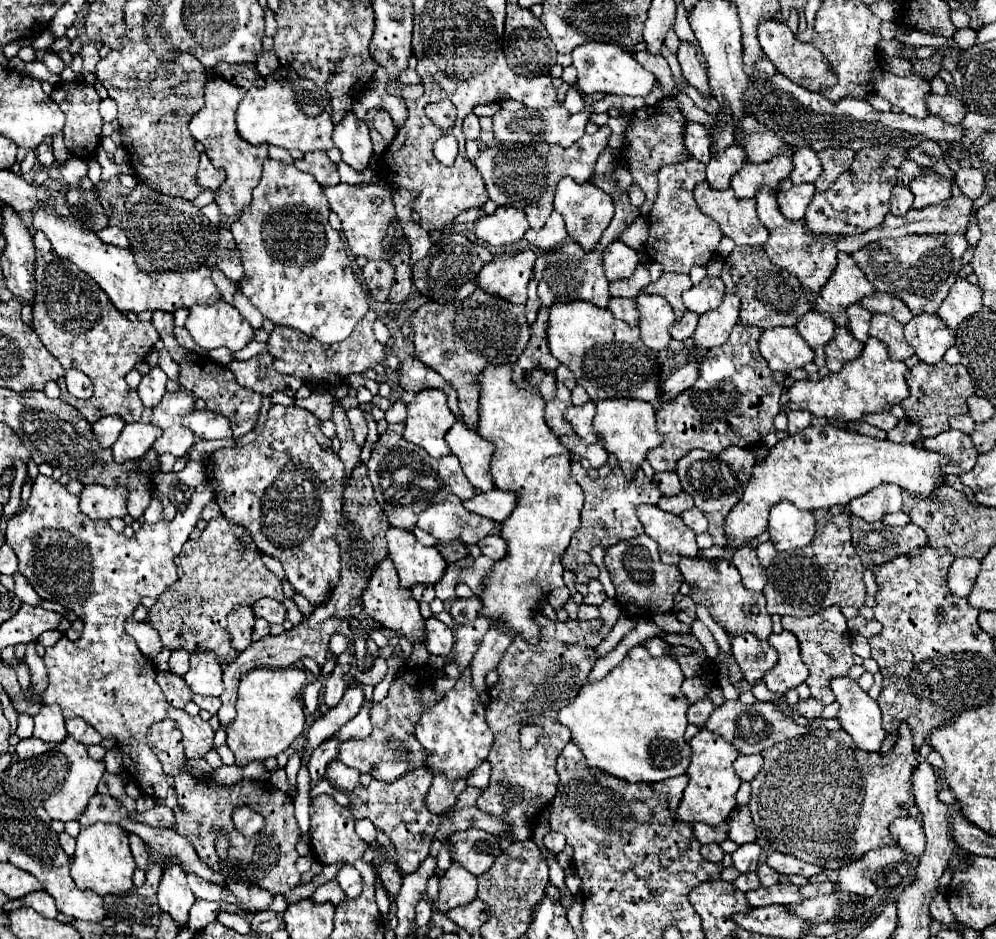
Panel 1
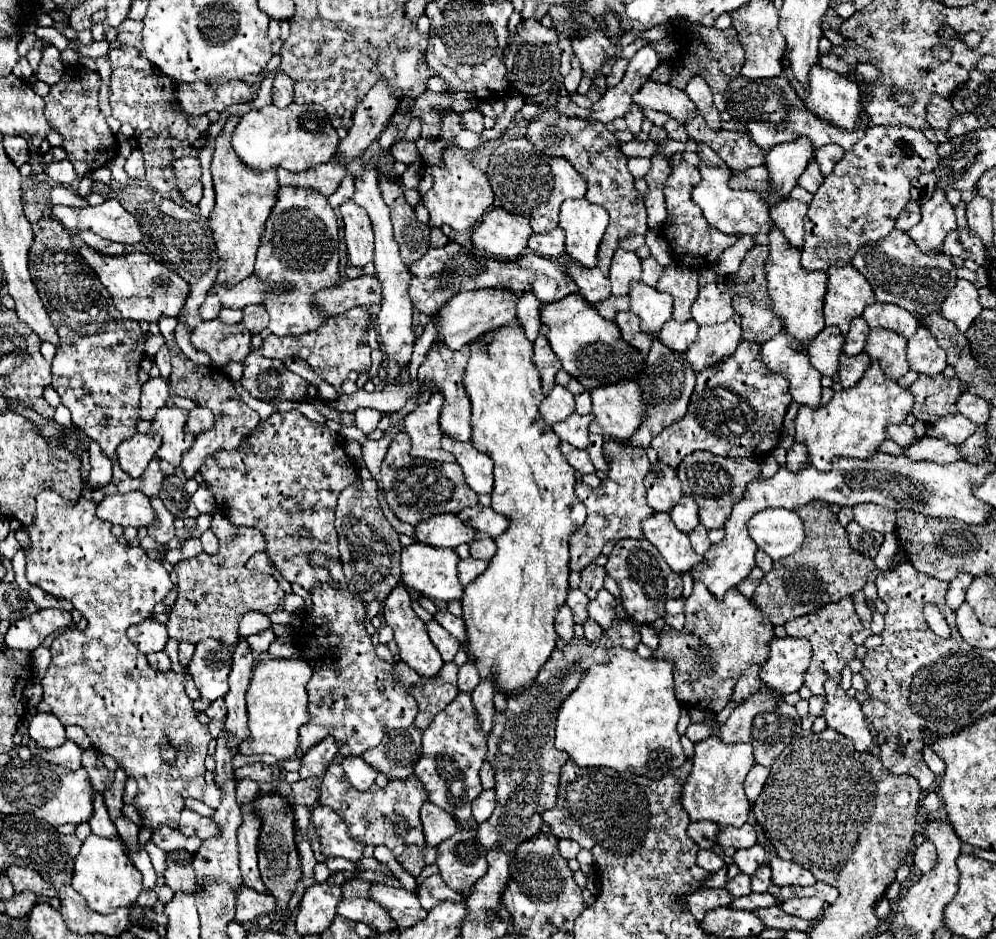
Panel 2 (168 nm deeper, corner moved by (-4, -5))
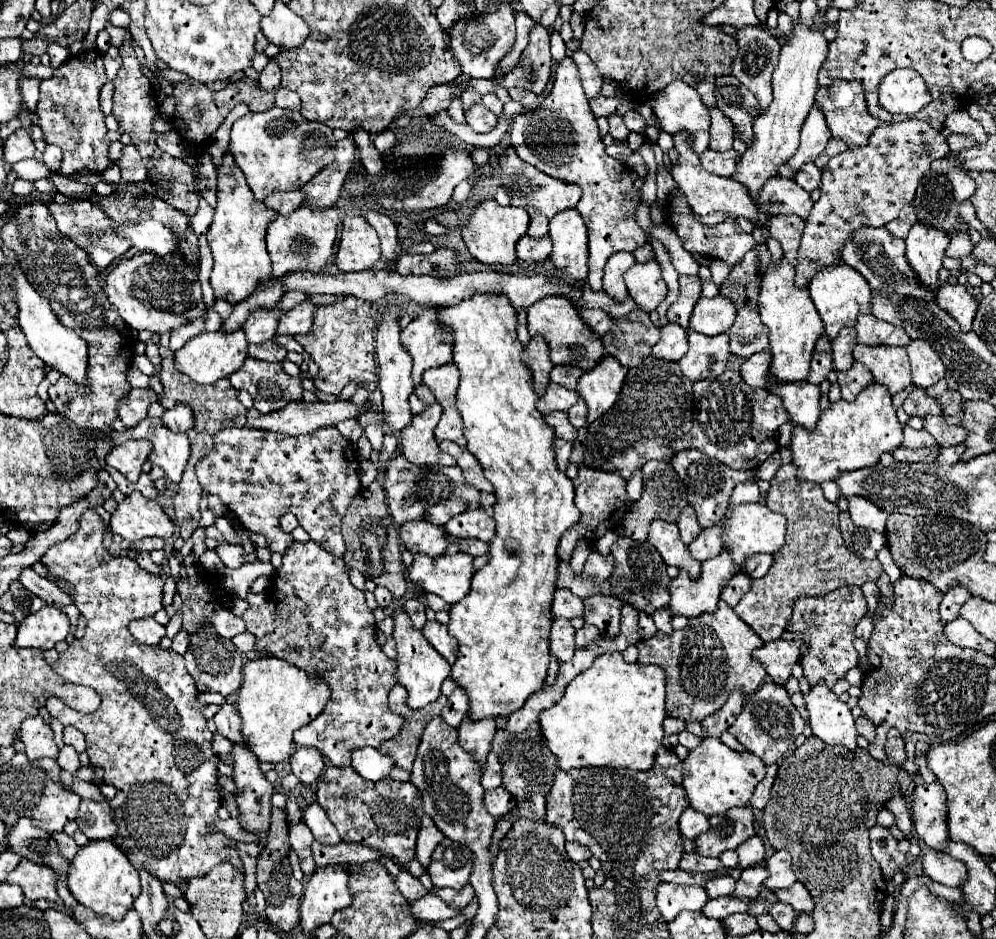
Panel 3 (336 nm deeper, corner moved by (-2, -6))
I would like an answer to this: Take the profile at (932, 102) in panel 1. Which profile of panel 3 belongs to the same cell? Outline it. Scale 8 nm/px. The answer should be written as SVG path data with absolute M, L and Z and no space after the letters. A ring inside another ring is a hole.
M949 134L947 144L949 144L951 150L965 150L965 148L975 146L977 142L975 142L975 138L971 138L967 134Z

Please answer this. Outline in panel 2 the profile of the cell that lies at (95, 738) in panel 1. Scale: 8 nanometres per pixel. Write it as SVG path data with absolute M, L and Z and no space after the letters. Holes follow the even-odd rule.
M67 727L67 739L75 741L81 749L89 749L91 747L91 739L87 737L87 733L81 727Z

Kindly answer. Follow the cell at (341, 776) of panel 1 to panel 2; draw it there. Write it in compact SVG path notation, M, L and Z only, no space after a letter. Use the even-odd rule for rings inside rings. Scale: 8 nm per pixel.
M355 755L345 757L341 767L345 769L345 773L347 773L349 781L353 783L353 787L357 787L359 791L369 789L375 783L377 775L379 775L379 771L373 765L369 765L363 757L355 757Z

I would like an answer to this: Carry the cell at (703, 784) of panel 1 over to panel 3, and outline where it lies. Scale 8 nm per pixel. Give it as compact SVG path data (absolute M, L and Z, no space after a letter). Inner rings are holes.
M703 738L695 750L689 750L683 766L683 788L687 792L687 800L693 810L705 816L725 814L735 806L747 806L755 786L765 774L765 764L755 754L735 752L719 738Z

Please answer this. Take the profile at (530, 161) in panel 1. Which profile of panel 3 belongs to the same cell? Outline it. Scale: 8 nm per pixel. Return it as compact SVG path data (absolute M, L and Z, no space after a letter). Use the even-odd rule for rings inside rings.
M507 146L499 154L499 180L501 180L501 186L505 186L509 190L509 194L511 194L511 206L521 206L521 208L525 208L529 212L531 224L529 224L527 234L531 238L545 236L549 232L549 220L557 212L567 210L571 206L577 206L577 202L581 198L581 190L579 190L577 184L569 184L569 182L563 182L563 180L557 180L553 176L543 174L533 164L523 162L517 156L517 150L513 146Z

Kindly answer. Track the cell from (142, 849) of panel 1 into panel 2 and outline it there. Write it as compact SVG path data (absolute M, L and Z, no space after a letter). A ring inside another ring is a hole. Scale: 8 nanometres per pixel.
M117 817L115 819L115 827L117 827L117 831L119 831L119 835L121 835L121 839L123 841L127 841L127 845L137 845L137 835L139 835L139 827L133 823L133 821L129 821L127 817Z

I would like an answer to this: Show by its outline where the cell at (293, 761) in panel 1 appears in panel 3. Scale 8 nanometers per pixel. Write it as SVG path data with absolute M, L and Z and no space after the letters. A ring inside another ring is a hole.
M309 540L307 544L293 542L287 554L283 556L283 566L275 570L275 574L271 576L269 586L275 586L275 588L267 592L267 604L251 606L243 614L247 630L257 636L255 650L269 652L277 658L293 662L295 666L303 668L307 676L317 674L331 688L331 698L323 714L319 714L315 722L309 722L307 726L295 732L295 744L321 750L321 754L333 766L347 766L351 762L351 750L363 748L363 746L379 748L383 742L391 740L405 724L403 716L393 714L387 702L391 688L397 684L397 676L395 676L397 662L389 660L385 652L377 646L373 612L365 604L365 594L351 584L345 562L329 554L327 550L323 550L313 540Z

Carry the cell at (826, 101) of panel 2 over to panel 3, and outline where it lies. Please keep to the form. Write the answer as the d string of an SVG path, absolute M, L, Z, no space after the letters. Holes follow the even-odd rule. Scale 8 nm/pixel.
M835 80L831 86L821 86L817 90L815 102L821 106L821 110L825 114L825 122L827 122L831 136L841 138L847 146L863 146L863 142L867 142L871 130L881 126L881 122L867 112L863 88L859 86L859 82Z

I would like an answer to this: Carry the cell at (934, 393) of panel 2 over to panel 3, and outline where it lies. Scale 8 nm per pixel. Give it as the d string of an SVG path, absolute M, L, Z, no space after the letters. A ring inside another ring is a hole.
M913 388L913 392L907 396L907 400L903 402L903 410L909 416L919 416L919 418L927 418L927 416L935 416L941 414L941 404L937 402L937 398L929 396L925 392L925 388Z

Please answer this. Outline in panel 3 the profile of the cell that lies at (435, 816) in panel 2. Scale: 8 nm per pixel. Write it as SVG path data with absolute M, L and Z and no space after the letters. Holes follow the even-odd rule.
M425 814L421 820L421 828L419 828L419 836L417 836L417 852L415 858L423 864L429 866L431 862L431 854L435 850L435 846L445 840L445 836L441 834L441 830L435 826L435 822L431 822L431 818Z

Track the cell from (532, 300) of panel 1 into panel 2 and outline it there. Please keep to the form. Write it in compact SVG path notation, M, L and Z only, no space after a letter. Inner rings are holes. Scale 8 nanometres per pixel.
M525 293L519 303L517 303L517 319L525 329L525 337L529 341L535 341L541 329L541 319L539 319L539 307L541 303L533 293Z

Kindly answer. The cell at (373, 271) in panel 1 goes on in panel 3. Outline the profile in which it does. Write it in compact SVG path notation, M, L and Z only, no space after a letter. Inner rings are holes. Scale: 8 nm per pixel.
M311 300L301 302L299 306L295 306L293 310L289 310L287 314L281 316L277 334L287 334L287 336L295 336L295 334L307 334L313 326L313 316L315 316L317 304L313 304Z

